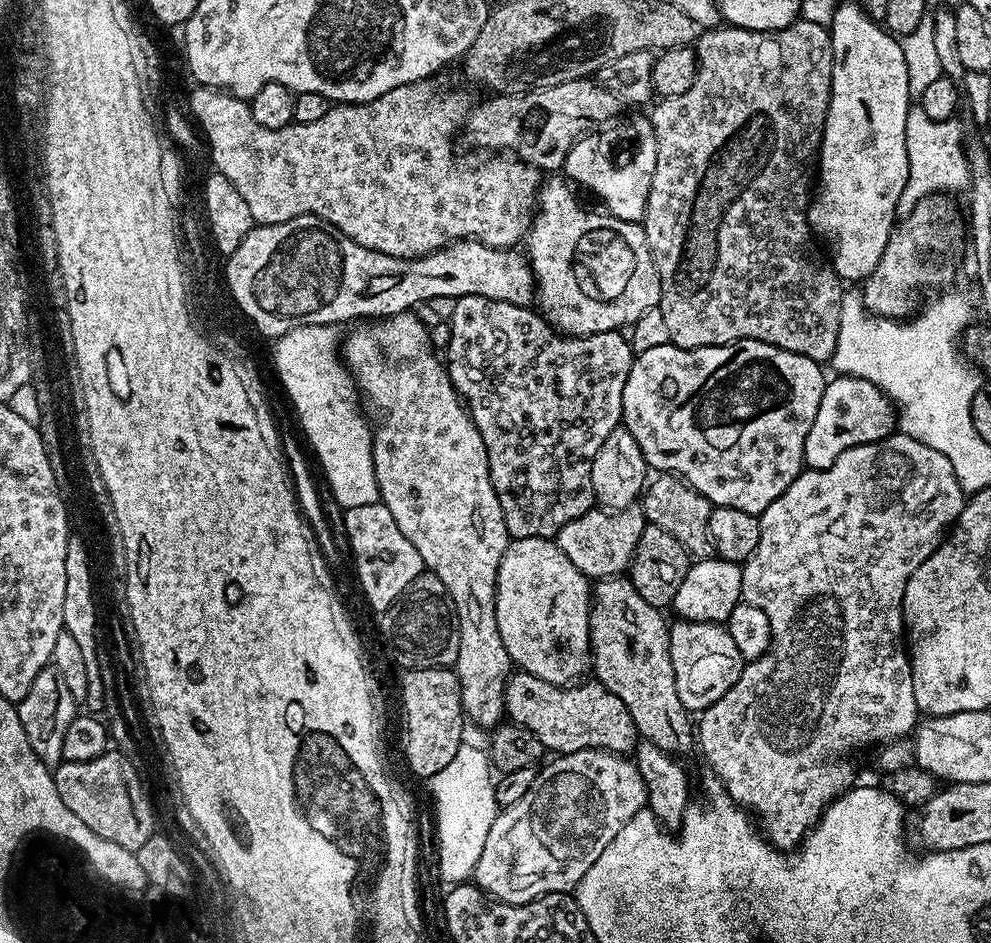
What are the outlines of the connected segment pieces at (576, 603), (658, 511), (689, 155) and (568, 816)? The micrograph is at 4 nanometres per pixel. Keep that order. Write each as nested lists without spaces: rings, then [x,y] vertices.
[[[543,536],[513,539],[506,554],[502,554],[496,575],[498,634],[502,634],[502,646],[506,646],[513,665],[551,684],[568,686],[579,681],[592,663],[592,627],[588,614],[593,591],[589,577],[582,575],[566,554],[562,554],[559,543]]]
[[[660,474],[657,480],[647,485],[642,493],[642,511],[647,523],[658,526],[658,530],[666,530],[673,538],[682,542],[688,555],[696,560],[711,560],[716,556],[712,545],[712,509],[714,505],[698,490],[694,490],[685,480],[671,474]]]
[[[803,18],[796,19],[790,26],[779,28],[776,32],[755,32],[745,28],[717,26],[697,35],[694,51],[694,86],[690,86],[686,94],[657,99],[651,105],[652,112],[650,111],[656,135],[656,165],[650,182],[642,227],[660,279],[658,307],[662,310],[662,318],[666,318],[669,341],[679,348],[705,348],[733,344],[736,340],[757,340],[770,346],[778,346],[782,350],[790,350],[794,354],[802,354],[817,362],[831,361],[838,342],[838,326],[846,289],[826,259],[821,245],[814,239],[812,227],[808,224],[808,205],[832,93],[832,33],[825,25]]]
[[[587,748],[565,752],[550,760],[537,771],[535,782],[522,799],[514,802],[514,806],[497,811],[490,834],[486,834],[486,846],[482,846],[482,858],[476,863],[476,887],[504,904],[529,904],[551,892],[571,893],[586,870],[600,860],[602,850],[614,842],[618,830],[622,830],[630,818],[645,811],[648,802],[642,774],[627,755]]]

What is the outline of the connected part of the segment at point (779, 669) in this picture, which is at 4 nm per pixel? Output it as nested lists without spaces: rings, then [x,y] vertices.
[[[903,434],[887,436],[873,444],[854,446],[842,454],[828,468],[817,468],[801,472],[794,482],[766,510],[761,512],[760,537],[754,554],[742,565],[743,603],[758,606],[770,618],[772,645],[762,658],[745,663],[742,674],[734,686],[726,691],[720,701],[701,711],[698,718],[698,752],[708,759],[711,771],[724,783],[728,797],[741,808],[754,814],[763,835],[773,848],[792,850],[815,828],[825,808],[853,787],[852,768],[839,764],[840,756],[851,748],[864,748],[867,744],[883,746],[894,740],[903,740],[918,724],[918,709],[914,702],[912,661],[906,651],[904,630],[904,595],[906,582],[926,558],[941,544],[946,533],[955,525],[960,511],[964,509],[966,493],[954,474],[954,466],[938,450],[930,450],[922,442]]]

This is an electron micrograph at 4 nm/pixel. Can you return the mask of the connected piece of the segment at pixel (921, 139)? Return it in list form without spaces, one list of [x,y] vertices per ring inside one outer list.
[[[918,104],[909,107],[906,118],[908,187],[898,200],[897,219],[908,217],[920,200],[937,194],[965,193],[971,187],[964,145],[963,125],[957,119],[932,120]]]

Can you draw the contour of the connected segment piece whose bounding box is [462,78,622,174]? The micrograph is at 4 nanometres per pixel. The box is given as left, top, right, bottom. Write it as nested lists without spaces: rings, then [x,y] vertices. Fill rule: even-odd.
[[[592,78],[535,88],[533,92],[513,96],[489,97],[469,111],[462,125],[465,142],[472,148],[492,148],[488,150],[496,154],[515,154],[548,174],[563,169],[571,148],[583,136],[615,121],[622,109],[622,101]]]

